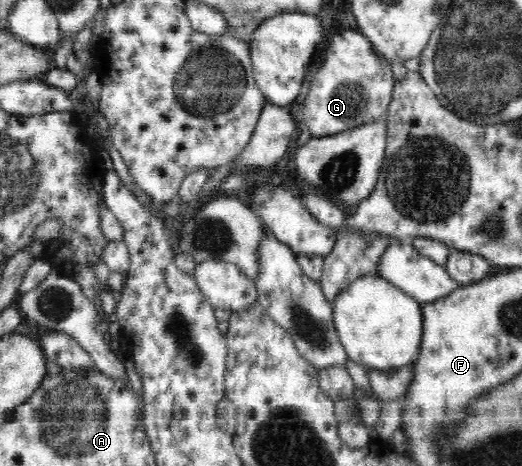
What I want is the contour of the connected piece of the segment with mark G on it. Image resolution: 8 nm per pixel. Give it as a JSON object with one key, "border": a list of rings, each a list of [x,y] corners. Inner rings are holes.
{"border":[[[353,25],[353,29],[343,29],[343,33],[333,35],[331,43],[326,49],[325,59],[315,65],[306,85],[305,101],[303,103],[303,119],[305,127],[309,129],[307,137],[323,138],[355,129],[364,123],[377,121],[385,117],[388,105],[392,101],[392,91],[397,79],[392,72],[392,62],[376,52],[373,44]]]}

